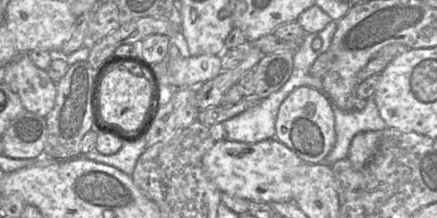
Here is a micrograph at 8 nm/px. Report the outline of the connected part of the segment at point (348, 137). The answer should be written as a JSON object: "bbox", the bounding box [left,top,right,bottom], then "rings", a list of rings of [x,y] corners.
{"bbox":[324,97,387,165],"rings":[[[373,97],[366,100],[366,105],[362,110],[343,111],[333,106],[333,112],[336,140],[324,160],[328,165],[348,156],[350,143],[357,133],[363,131],[382,132],[387,127],[379,114]]]}

